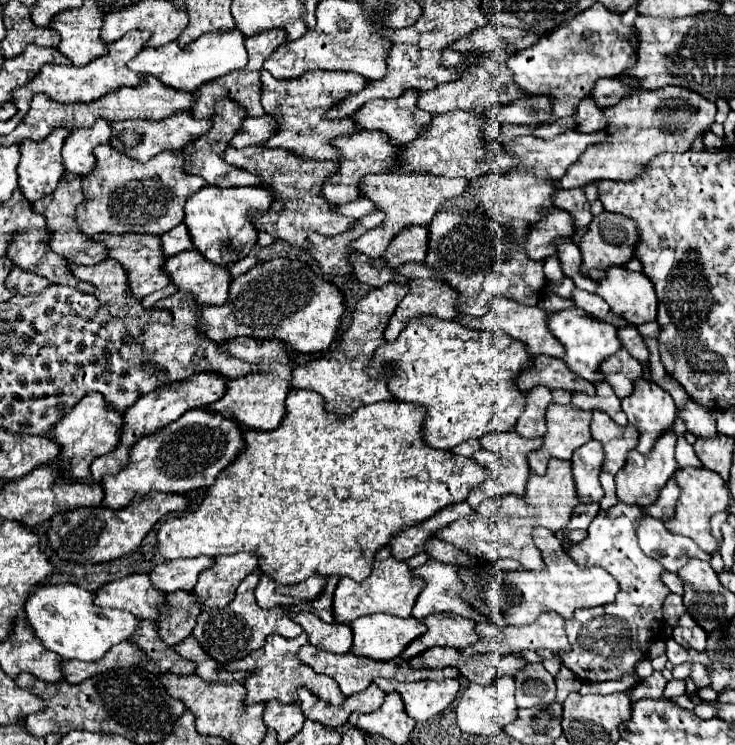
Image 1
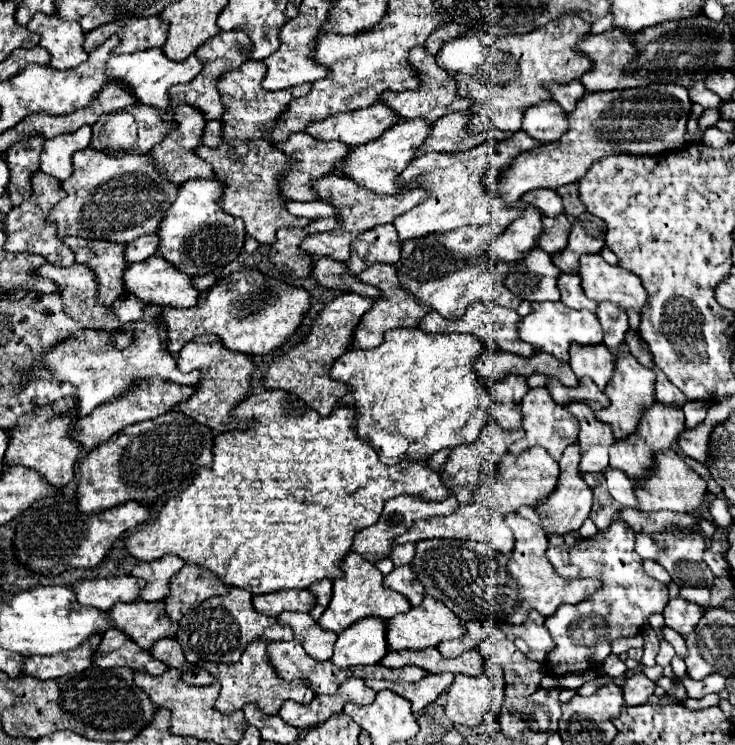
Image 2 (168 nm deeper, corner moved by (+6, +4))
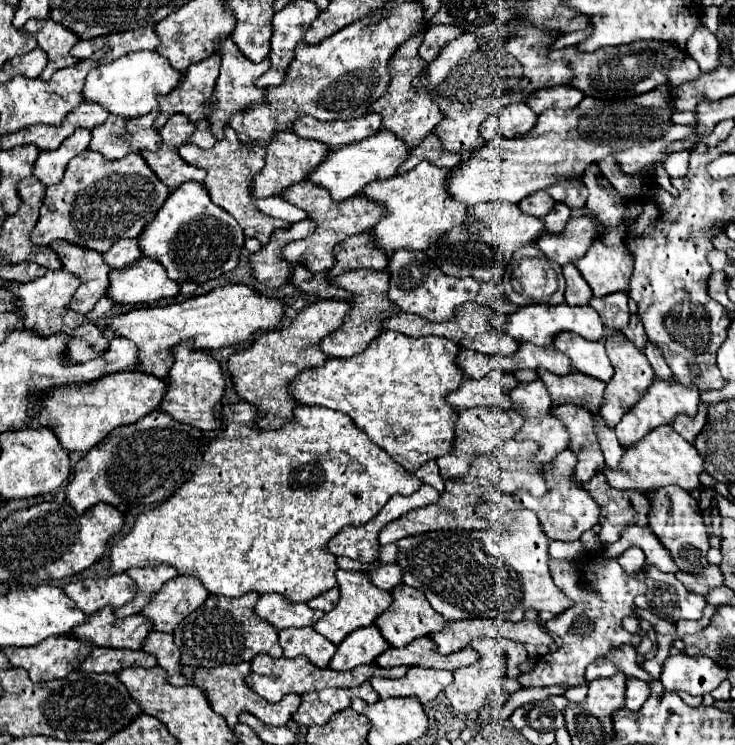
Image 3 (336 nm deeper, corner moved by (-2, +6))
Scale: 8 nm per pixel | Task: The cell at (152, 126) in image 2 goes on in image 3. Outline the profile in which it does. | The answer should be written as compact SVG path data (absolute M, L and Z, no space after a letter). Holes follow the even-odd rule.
M148 112L126 124L110 116L104 124L92 130L90 150L100 152L108 160L118 160L140 150L156 152L160 148L160 134L152 128L156 116L158 112Z

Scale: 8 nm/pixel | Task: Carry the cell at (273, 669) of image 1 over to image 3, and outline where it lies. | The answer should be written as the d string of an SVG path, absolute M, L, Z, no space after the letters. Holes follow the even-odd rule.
M242 662L242 664L236 664L236 666L220 666L220 668L214 668L214 670L182 666L180 672L184 674L184 678L190 676L192 684L198 686L204 692L212 710L216 714L220 714L228 722L230 728L234 728L238 724L238 714L240 712L248 712L248 714L260 718L264 724L270 724L270 726L286 726L286 722L294 714L296 706L300 706L300 696L298 694L288 694L278 704L268 704L268 702L264 702L264 698L254 694L244 682L244 678L250 674L250 662Z

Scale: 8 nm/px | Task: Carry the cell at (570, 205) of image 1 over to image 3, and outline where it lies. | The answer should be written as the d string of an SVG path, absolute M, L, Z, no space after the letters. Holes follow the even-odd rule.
M542 190L542 192L530 194L528 198L524 198L524 200L518 204L518 208L520 208L520 212L526 214L526 216L544 218L544 216L554 208L554 200Z

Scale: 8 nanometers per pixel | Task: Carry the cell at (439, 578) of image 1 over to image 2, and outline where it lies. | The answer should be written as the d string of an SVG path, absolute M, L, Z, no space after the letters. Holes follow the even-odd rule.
M412 562L394 568L386 578L384 578L384 586L404 594L412 606L420 606L422 600L426 598L426 590L422 586L422 582L418 580L418 572L414 570Z

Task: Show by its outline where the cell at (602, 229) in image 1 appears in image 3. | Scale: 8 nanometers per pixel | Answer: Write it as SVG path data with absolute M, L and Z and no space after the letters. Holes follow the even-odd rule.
M572 216L560 234L550 234L548 230L542 230L536 246L544 252L546 258L564 266L584 256L588 246L598 238L596 226L598 222L594 218Z

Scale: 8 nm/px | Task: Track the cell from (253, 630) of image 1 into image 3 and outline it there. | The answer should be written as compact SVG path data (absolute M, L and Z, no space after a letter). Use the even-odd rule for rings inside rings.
M248 592L240 598L208 596L206 602L190 612L172 632L174 644L180 650L180 664L216 668L224 664L240 664L252 660L256 654L270 654L272 658L282 656L282 646L278 644L278 630L268 626L252 610L258 592Z

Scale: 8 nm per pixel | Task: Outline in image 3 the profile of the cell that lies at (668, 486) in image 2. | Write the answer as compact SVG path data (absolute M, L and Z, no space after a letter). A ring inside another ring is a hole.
M660 426L654 428L648 436L644 436L642 440L638 440L636 444L632 444L630 448L624 450L624 456L618 464L618 468L608 468L606 464L598 468L606 480L620 488L620 490L640 490L642 494L648 494L650 490L658 488L658 486L668 486L668 484L678 484L686 490L694 490L700 486L698 474L704 470L704 458L700 458L700 454L696 452L696 448L686 442L684 438L680 438L680 434L676 434L672 430L672 426Z

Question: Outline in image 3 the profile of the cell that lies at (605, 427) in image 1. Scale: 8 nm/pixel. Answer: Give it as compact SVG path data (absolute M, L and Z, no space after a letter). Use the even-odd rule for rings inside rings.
M574 404L552 406L550 414L554 418L558 418L564 424L564 428L568 430L568 436L570 436L568 448L578 458L578 462L574 466L574 476L572 476L574 482L580 482L580 484L588 482L588 478L592 478L592 474L598 472L598 466L604 464L600 444L596 442L592 414Z

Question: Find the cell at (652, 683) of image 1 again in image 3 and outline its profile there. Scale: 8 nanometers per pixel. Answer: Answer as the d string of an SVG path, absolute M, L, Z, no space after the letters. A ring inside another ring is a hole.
M628 678L626 680L626 700L624 706L628 710L640 710L642 704L648 700L650 696L650 688L646 682L638 680L638 678Z

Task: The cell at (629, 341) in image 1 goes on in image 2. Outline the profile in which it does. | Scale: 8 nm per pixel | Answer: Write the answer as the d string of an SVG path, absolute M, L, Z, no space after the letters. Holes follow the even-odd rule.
M598 304L596 316L604 330L604 344L610 350L618 350L624 344L624 334L628 330L628 316L612 304Z

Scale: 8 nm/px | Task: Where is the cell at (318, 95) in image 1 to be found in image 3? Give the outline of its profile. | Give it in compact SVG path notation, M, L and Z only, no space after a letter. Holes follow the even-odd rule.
M228 36L228 38L222 38L220 40L220 46L218 46L218 54L222 58L222 64L220 64L220 76L216 80L216 88L214 88L214 94L212 94L212 100L210 100L210 112L206 116L208 124L210 124L210 132L220 140L224 138L224 126L228 122L228 118L238 112L240 108L244 106L250 106L250 104L260 104L264 100L264 90L258 90L254 86L256 78L260 78L268 68L270 68L270 60L266 58L264 62L260 64L254 64L250 62L248 58L244 58L238 50L238 46L234 44L234 40Z

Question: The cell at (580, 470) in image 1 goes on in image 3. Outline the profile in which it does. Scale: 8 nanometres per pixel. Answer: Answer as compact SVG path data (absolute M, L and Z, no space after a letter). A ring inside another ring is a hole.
M564 450L542 470L550 480L546 496L536 498L528 490L516 490L512 494L518 504L536 512L542 532L548 540L578 540L586 530L590 530L598 522L600 508L596 506L596 502L592 502L592 498L588 498L588 494L584 494L582 486L572 484L572 466L576 466L576 456L570 454L570 450ZM556 472L558 472L558 480L556 480Z

